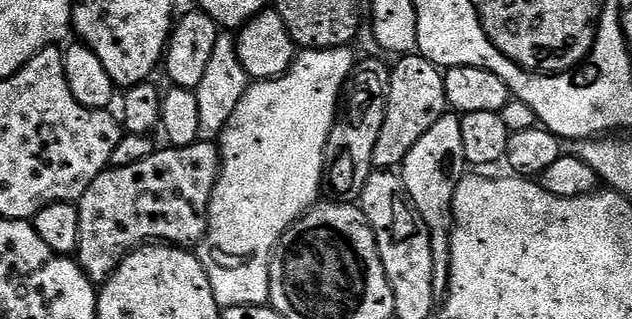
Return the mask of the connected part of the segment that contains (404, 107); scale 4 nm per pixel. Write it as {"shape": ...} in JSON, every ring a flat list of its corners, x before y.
{"shape":[[418,53,406,54,391,71,391,80,385,83,387,108,381,133,377,133,377,145,373,149,373,164,379,169,395,169,405,161,409,149,417,145,428,129,433,129,443,115,448,114,445,97,444,72]]}

